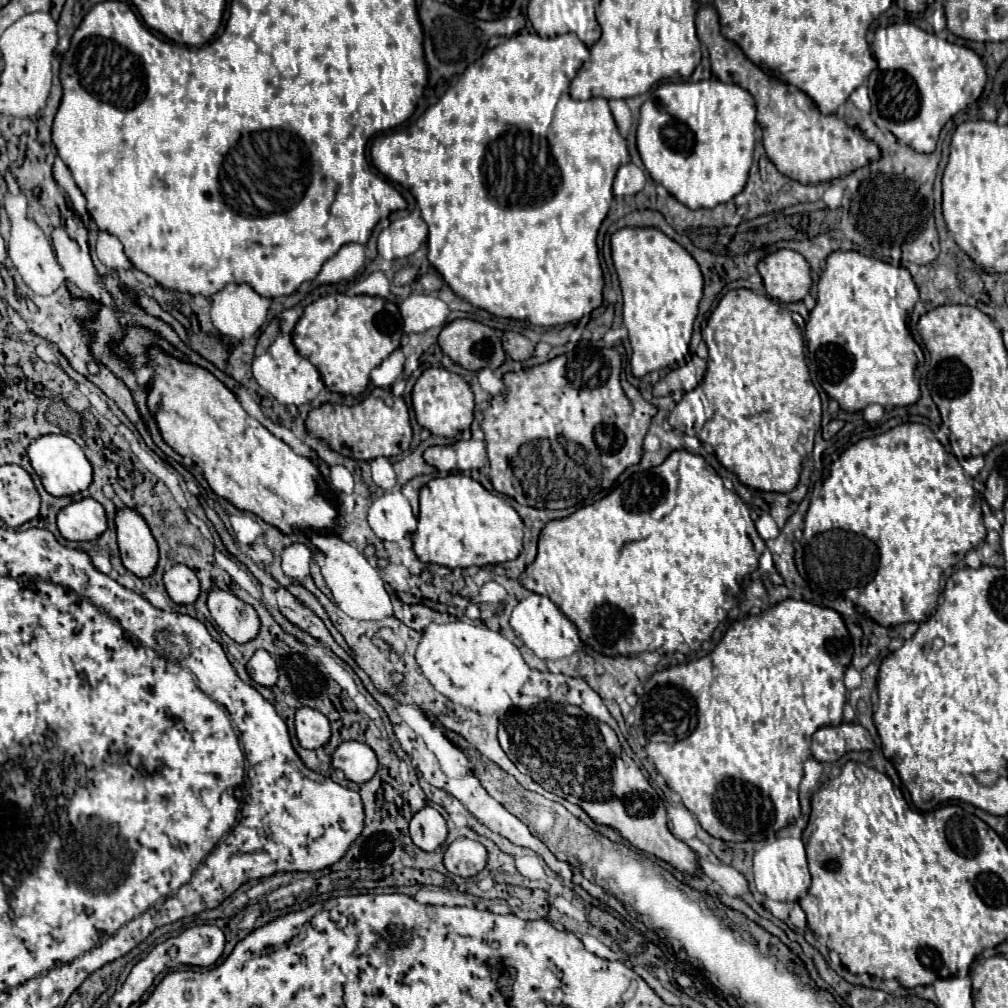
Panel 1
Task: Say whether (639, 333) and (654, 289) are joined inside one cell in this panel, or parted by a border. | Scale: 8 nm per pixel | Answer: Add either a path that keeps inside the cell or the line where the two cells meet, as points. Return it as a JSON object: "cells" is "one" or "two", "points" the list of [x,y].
{"cells":"one","points":[[644,308]]}

